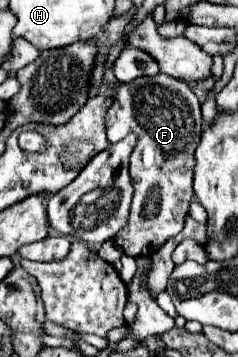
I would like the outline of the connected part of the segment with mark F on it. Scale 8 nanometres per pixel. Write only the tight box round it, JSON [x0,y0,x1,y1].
[107,74,201,258]

